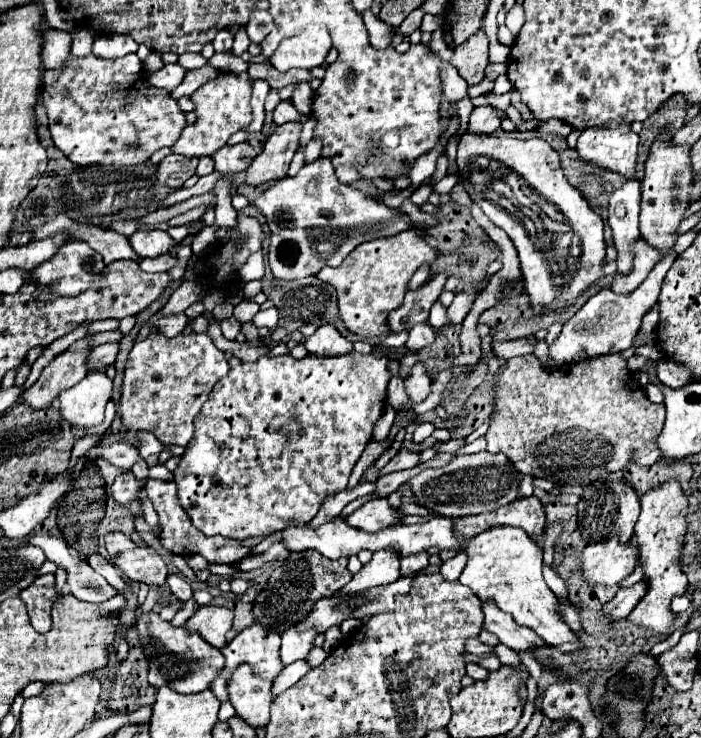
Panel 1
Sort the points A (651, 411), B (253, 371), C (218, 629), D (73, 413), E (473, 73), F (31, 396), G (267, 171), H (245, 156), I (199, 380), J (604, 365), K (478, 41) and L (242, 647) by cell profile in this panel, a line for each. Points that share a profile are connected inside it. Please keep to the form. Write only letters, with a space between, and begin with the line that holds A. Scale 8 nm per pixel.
A J
B
C
D
E K
F
G
H
I
L

